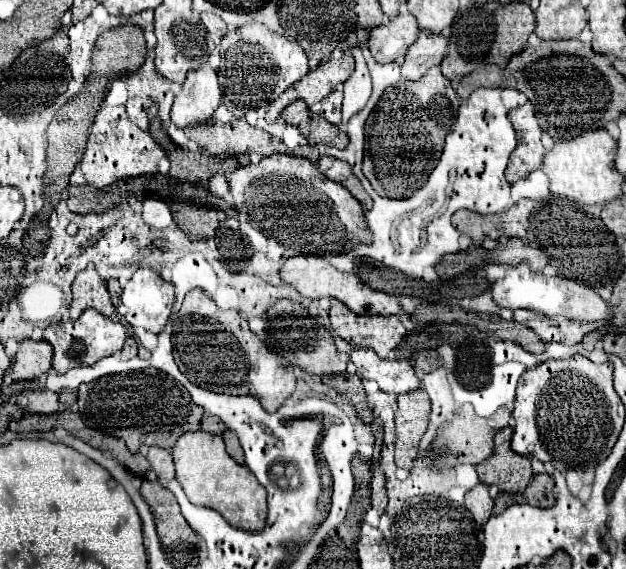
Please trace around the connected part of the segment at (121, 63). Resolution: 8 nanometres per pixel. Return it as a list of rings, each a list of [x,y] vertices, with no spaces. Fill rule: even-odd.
[[[127,24],[127,26],[117,26],[107,32],[103,32],[93,48],[93,58],[91,58],[91,74],[83,86],[83,90],[67,100],[57,114],[53,116],[51,124],[47,126],[47,172],[43,176],[43,186],[45,186],[45,196],[43,196],[43,208],[41,212],[51,212],[51,208],[59,202],[61,190],[69,184],[67,176],[73,172],[73,166],[77,166],[77,158],[81,158],[81,148],[85,148],[85,138],[89,134],[89,126],[93,124],[93,114],[97,114],[101,102],[105,100],[105,94],[111,88],[111,82],[115,78],[121,78],[121,74],[131,74],[141,66],[145,60],[145,38],[139,26]],[[57,180],[63,180],[61,184]]]

